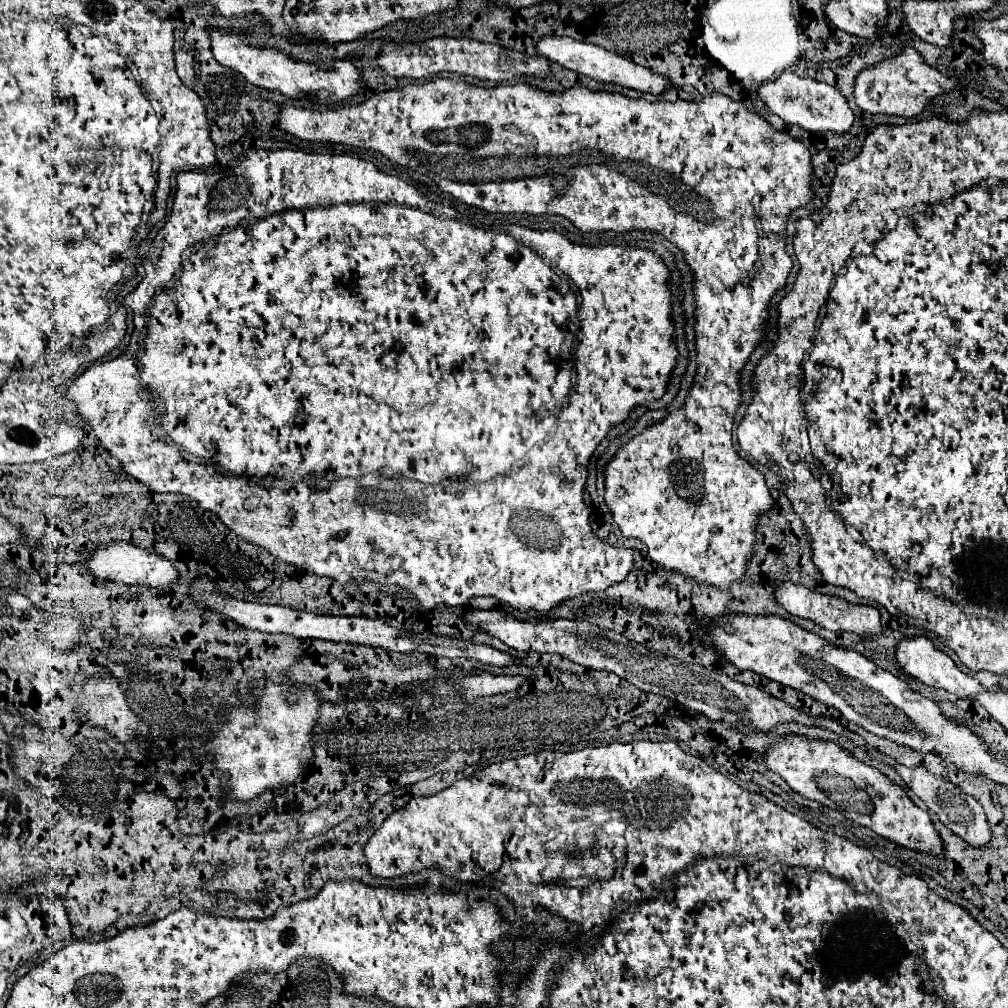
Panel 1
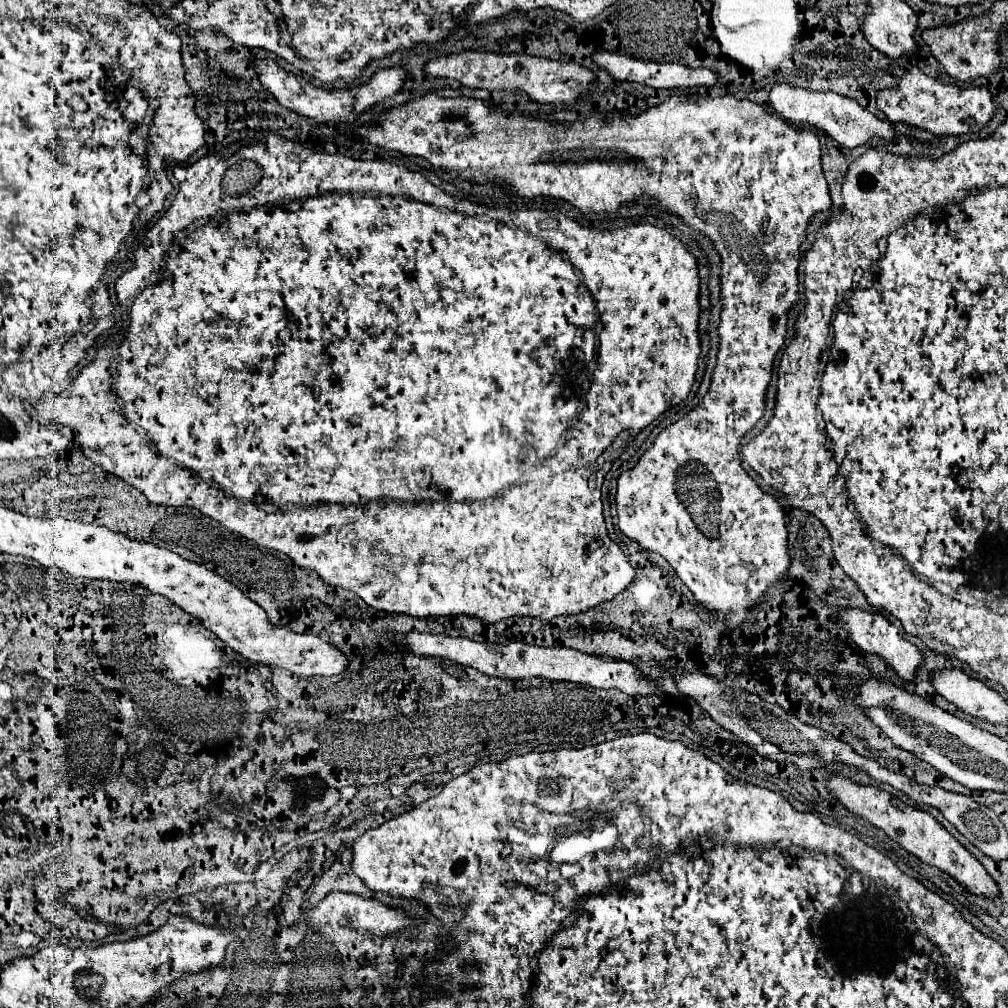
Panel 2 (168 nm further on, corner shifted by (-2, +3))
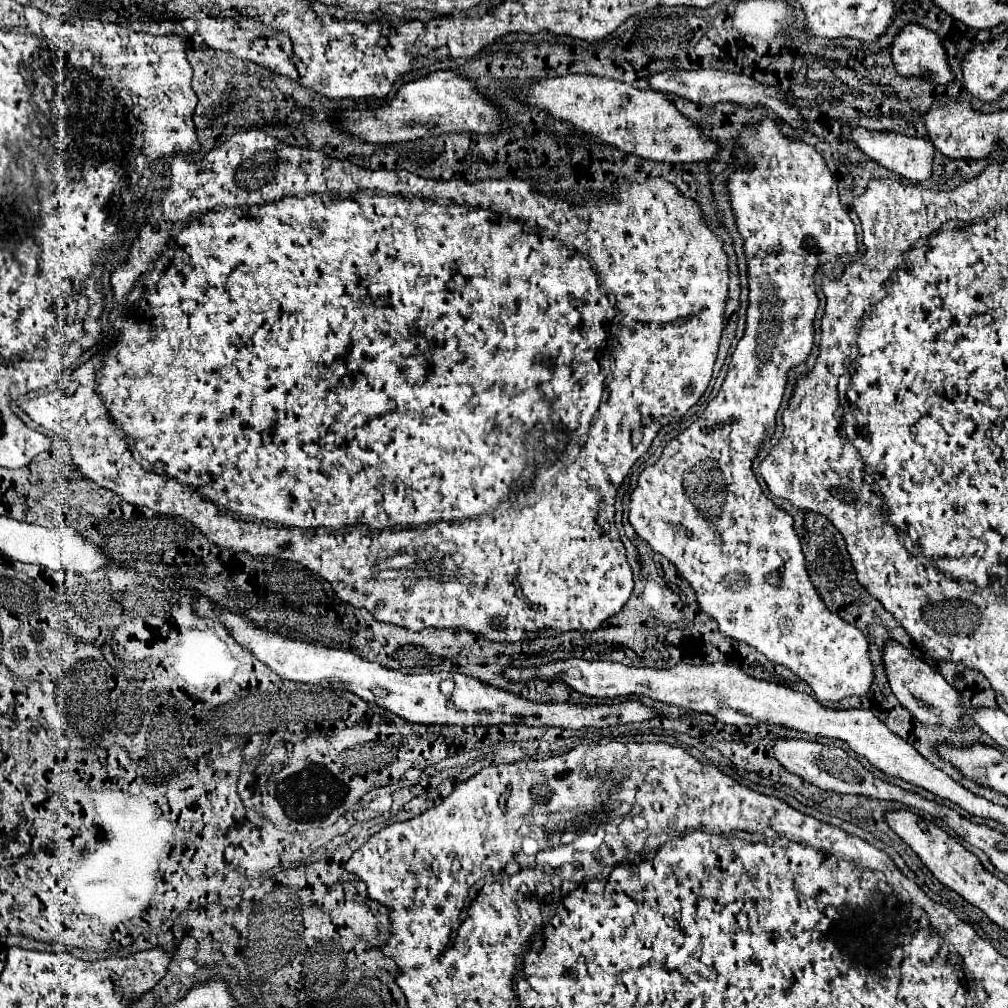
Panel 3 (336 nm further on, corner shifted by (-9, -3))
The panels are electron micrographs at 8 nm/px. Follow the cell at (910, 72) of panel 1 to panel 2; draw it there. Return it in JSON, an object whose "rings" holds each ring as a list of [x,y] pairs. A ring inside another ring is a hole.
{"rings":[[[915,67],[913,73],[909,71],[899,79],[899,85],[879,91],[877,109],[883,111],[889,121],[903,121],[907,125],[927,129],[935,135],[961,135],[961,133],[977,133],[993,117],[995,105],[985,87],[965,89],[941,83],[925,75],[919,67]]]}

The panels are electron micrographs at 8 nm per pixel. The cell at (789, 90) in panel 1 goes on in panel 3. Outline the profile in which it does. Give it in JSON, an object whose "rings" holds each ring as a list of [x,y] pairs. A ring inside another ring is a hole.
{"rings":[[[844,127],[844,137],[850,137],[852,143],[862,149],[870,159],[880,163],[882,167],[914,181],[926,181],[932,175],[932,157],[934,157],[934,145],[928,139],[918,139],[918,137],[906,137],[900,133],[878,133],[878,131],[868,131],[862,127]]]}

